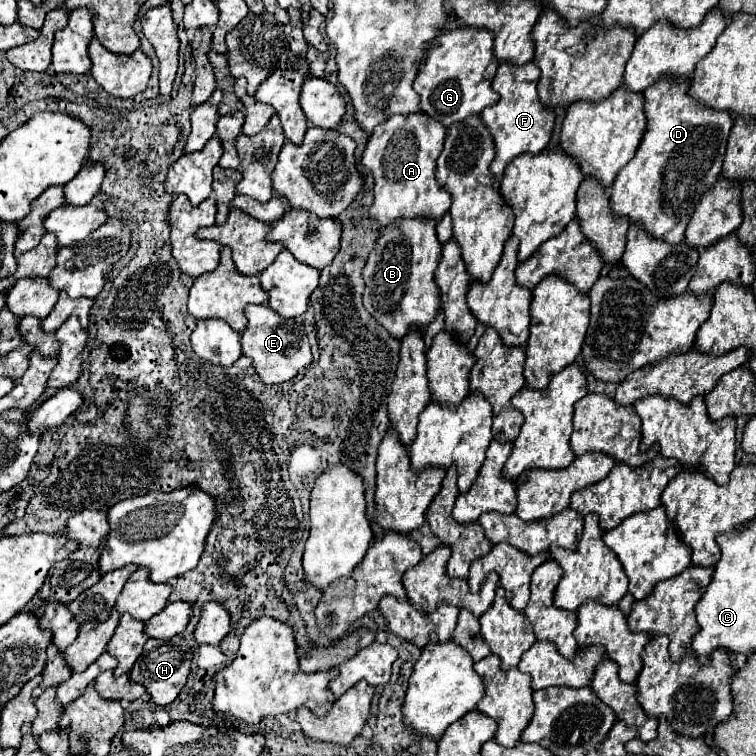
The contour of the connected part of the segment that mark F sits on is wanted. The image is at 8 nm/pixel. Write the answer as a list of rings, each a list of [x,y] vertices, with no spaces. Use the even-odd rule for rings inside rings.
[[[502,63],[496,71],[492,89],[500,95],[500,101],[494,107],[482,111],[482,121],[492,135],[494,151],[496,151],[496,157],[490,163],[490,177],[484,179],[484,183],[488,185],[494,185],[494,179],[502,179],[504,169],[512,163],[514,157],[524,153],[538,155],[550,141],[554,127],[554,113],[550,109],[544,109],[538,99],[538,91],[536,91],[538,77],[540,77],[540,69],[536,69],[534,63],[526,63],[524,67]]]

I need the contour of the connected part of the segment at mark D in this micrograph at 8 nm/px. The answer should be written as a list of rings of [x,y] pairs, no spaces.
[[[660,79],[644,91],[646,131],[632,161],[618,173],[610,209],[616,217],[626,217],[630,225],[640,225],[652,237],[666,243],[682,243],[688,219],[704,191],[716,185],[722,171],[724,151],[732,119],[724,111],[712,111],[688,97],[690,83]]]

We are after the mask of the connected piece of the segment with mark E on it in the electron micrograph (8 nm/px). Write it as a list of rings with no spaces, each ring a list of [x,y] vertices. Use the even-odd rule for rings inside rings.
[[[248,305],[246,317],[248,327],[242,333],[242,353],[252,359],[252,365],[262,383],[284,383],[296,377],[300,369],[312,363],[308,337],[300,319],[280,319],[280,315],[270,311],[268,305]]]

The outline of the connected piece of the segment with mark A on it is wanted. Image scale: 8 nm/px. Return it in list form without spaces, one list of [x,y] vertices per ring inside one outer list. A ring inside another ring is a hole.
[[[412,113],[408,117],[392,115],[380,127],[374,129],[372,137],[368,139],[366,151],[362,155],[362,167],[368,169],[374,177],[374,203],[370,207],[370,219],[376,221],[382,229],[400,219],[420,219],[422,217],[422,219],[432,219],[438,223],[442,219],[442,215],[448,213],[448,207],[452,203],[450,195],[440,189],[440,185],[436,183],[436,177],[434,177],[436,159],[442,151],[444,137],[446,137],[446,129],[424,113]]]

